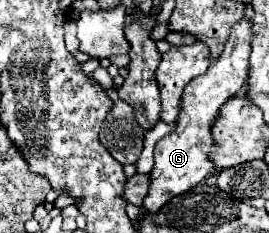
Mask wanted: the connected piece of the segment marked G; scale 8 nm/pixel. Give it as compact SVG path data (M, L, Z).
M242 20L234 24L230 30L230 38L224 46L220 58L208 68L204 76L194 78L182 92L180 114L176 126L170 134L154 146L154 168L150 172L150 190L144 198L144 210L148 214L158 214L158 210L174 196L188 192L204 178L214 172L214 164L208 160L208 152L214 144L210 128L214 118L218 116L220 106L238 94L238 90L248 80L248 60L250 60L250 42L252 42L252 24L250 20Z

